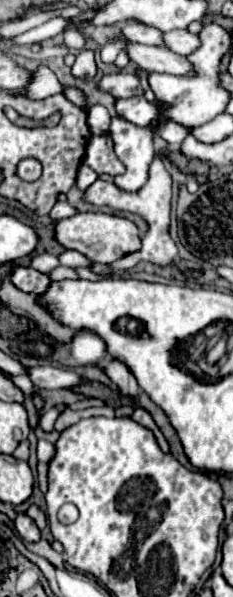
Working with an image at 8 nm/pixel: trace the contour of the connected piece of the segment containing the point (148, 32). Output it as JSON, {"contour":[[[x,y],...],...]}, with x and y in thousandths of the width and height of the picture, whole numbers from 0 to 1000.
{"contour":[[[558,39],[532,45],[532,59],[575,69],[575,72],[609,72],[609,75],[670,75],[670,79],[704,79],[695,75],[695,52],[661,49],[644,42],[592,42],[592,39]]]}

